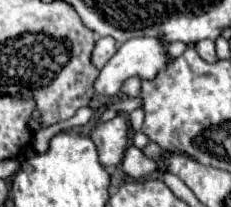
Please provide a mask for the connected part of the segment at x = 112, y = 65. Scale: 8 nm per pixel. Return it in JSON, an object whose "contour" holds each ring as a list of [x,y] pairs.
{"contour":[[[132,38],[104,64],[94,82],[94,94],[104,98],[116,96],[124,80],[130,76],[150,80],[168,60],[170,56],[164,52],[164,42],[160,38]]]}

